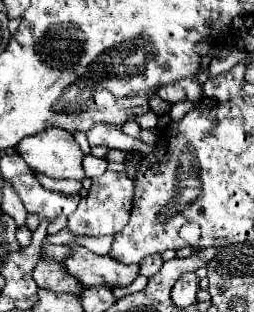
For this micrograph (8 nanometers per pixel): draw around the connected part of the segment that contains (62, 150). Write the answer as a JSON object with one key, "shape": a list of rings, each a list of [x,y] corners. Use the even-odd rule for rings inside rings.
{"shape":[[[51,127],[17,145],[17,153],[27,165],[51,179],[85,179],[83,157],[73,133]]]}

